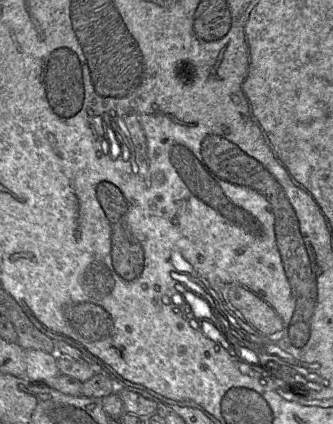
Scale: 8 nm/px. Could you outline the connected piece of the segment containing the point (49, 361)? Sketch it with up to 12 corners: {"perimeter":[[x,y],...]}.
{"perimeter":[[25,350],[25,377],[53,388],[57,355]]}

